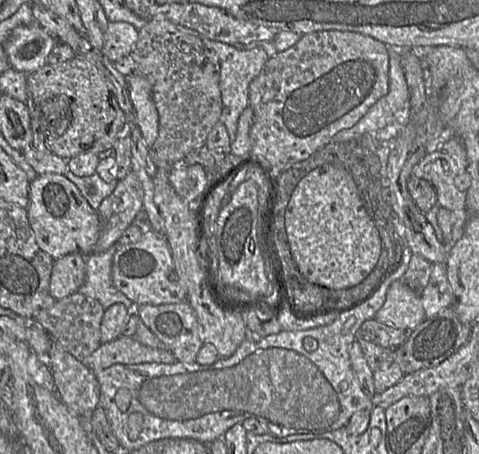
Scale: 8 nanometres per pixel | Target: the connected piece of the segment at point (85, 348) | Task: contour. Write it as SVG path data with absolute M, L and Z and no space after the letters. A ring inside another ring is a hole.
M75 293L57 301L51 308L39 311L33 321L38 322L56 344L83 361L101 344L100 326L103 315L104 309L97 300Z

